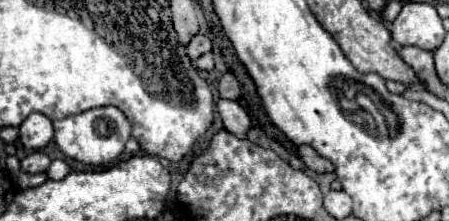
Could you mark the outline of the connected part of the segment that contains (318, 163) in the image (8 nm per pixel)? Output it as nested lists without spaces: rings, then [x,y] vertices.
[[[300,145],[300,147],[298,147],[298,157],[306,163],[308,169],[312,169],[312,171],[316,171],[316,173],[330,173],[330,171],[334,171],[332,163],[330,163],[328,159],[320,157],[310,145]]]

